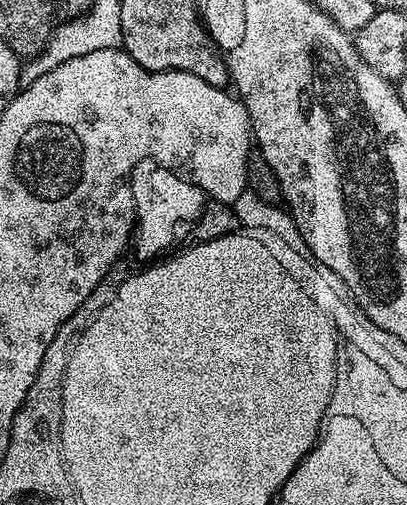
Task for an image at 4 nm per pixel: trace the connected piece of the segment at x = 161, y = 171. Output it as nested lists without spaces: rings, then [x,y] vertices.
[[[151,158],[138,162],[130,176],[130,188],[136,214],[133,250],[135,246],[138,256],[144,262],[156,259],[164,252],[174,249],[173,246],[181,240],[189,238],[207,203],[206,194],[199,186],[185,181],[179,174]]]

